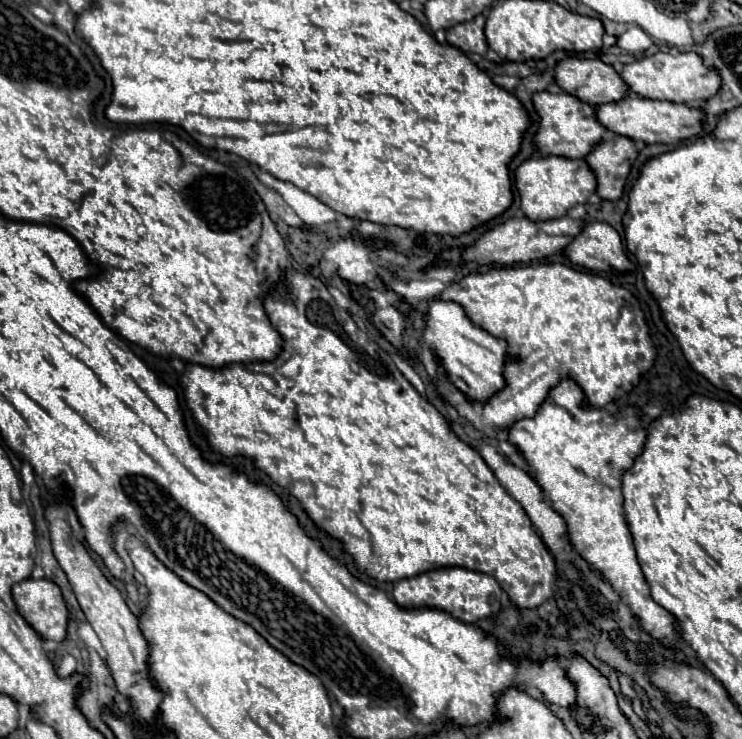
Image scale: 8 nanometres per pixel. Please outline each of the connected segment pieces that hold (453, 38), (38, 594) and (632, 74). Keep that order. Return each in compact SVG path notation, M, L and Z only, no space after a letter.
M480 14L470 22L456 24L446 30L446 42L464 50L464 52L474 52L484 56L488 52L486 36L484 36L484 22L486 18Z
M24 580L12 588L24 620L46 640L62 642L68 634L68 608L62 590L50 580Z
M658 52L654 56L646 56L632 64L626 64L622 70L622 78L630 90L640 96L652 100L670 100L670 102L692 102L692 100L708 100L716 90L720 90L720 74L704 64L702 56L696 52L682 52L678 56Z

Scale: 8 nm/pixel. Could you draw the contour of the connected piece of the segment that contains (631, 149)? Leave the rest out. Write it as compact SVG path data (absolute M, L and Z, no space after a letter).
M606 132L588 156L588 164L598 178L596 194L604 200L622 198L636 158L638 148L630 138L620 138L618 134Z

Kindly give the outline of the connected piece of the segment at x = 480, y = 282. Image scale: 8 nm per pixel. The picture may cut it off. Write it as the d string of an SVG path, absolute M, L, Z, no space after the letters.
M556 262L536 266L506 266L494 268L486 274L470 274L460 282L450 284L440 294L440 298L458 302L476 326L508 342L508 354L512 356L512 362L508 362L504 370L508 386L496 392L486 404L470 404L462 392L446 382L444 370L436 368L438 392L460 412L460 416L472 422L488 438L494 438L498 432L508 430L520 418L534 416L538 406L544 402L546 392L564 376L574 378L592 406L604 408L618 396L622 388L636 386L640 382L640 376L646 374L656 362L656 346L652 342L644 310L640 308L636 298L602 276L580 272L566 264Z

